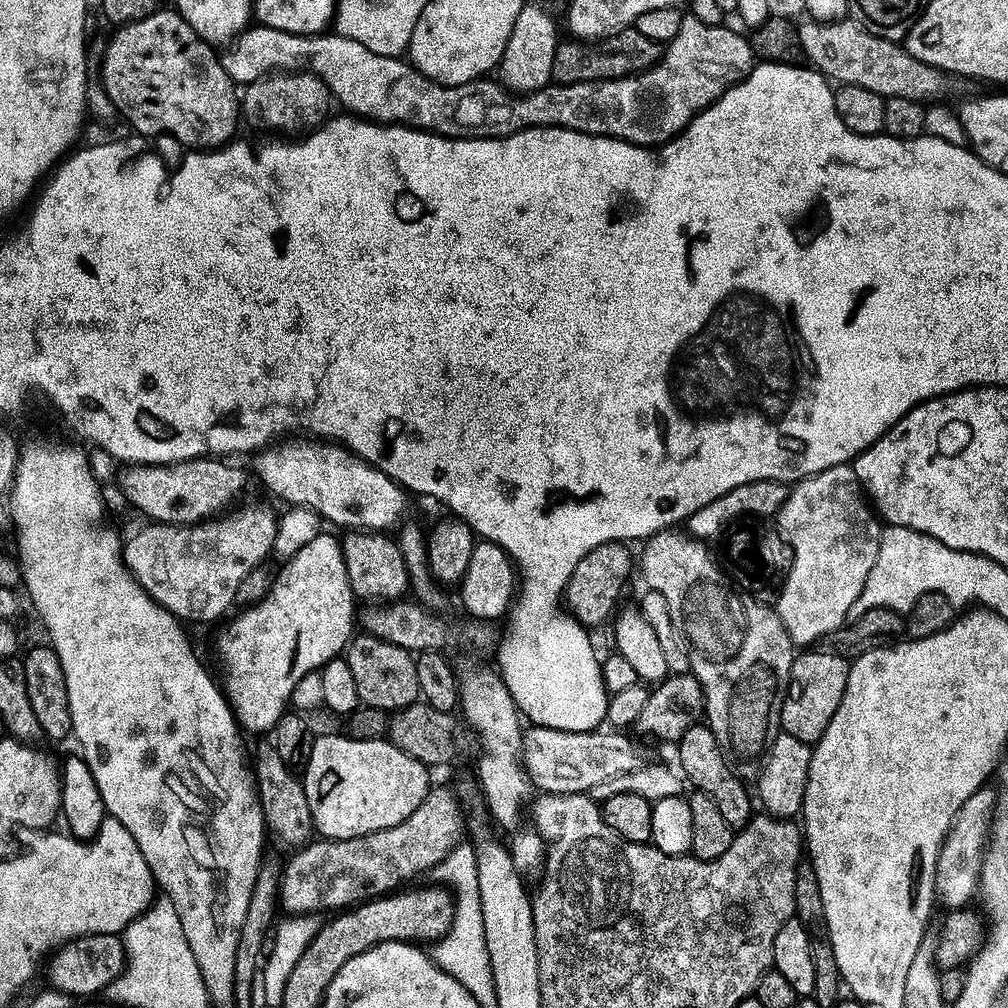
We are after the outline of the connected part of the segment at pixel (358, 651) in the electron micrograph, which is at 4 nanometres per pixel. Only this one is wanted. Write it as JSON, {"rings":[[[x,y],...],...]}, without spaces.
{"rings":[[[360,634],[348,645],[346,659],[358,685],[358,698],[363,707],[393,714],[420,700],[416,656],[402,650],[402,646],[390,646],[390,642],[382,642],[382,638]]]}

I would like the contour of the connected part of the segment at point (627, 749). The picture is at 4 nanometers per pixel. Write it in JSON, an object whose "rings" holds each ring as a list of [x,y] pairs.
{"rings":[[[529,727],[524,732],[522,765],[531,784],[545,795],[585,795],[616,777],[648,767],[650,757],[642,745],[635,744],[628,736],[603,736],[602,733]]]}

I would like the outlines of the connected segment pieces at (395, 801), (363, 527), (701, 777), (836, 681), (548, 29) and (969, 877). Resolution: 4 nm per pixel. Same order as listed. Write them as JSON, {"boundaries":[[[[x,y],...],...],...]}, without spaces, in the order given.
{"boundaries":[[[[348,734],[324,736],[321,740],[319,737],[312,745],[308,767],[302,772],[302,783],[310,802],[315,831],[325,840],[349,840],[390,830],[406,822],[429,794],[428,774],[429,769],[422,762],[406,755],[387,739],[358,740]]],[[[292,438],[287,442],[280,442],[275,446],[265,448],[263,452],[255,457],[255,460],[257,478],[260,479],[278,499],[285,500],[285,505],[293,508],[309,508],[312,512],[316,512],[320,516],[321,521],[328,523],[329,520],[330,523],[337,524],[338,527],[344,528],[343,530],[351,530],[354,532],[378,532],[381,534],[391,533],[393,531],[391,528],[403,518],[408,506],[408,500],[410,500],[409,495],[404,489],[392,481],[386,473],[380,471],[378,468],[372,467],[371,464],[361,460],[359,456],[349,452],[347,448],[335,442],[317,442],[312,438]]],[[[701,722],[693,726],[692,729],[686,730],[685,736],[678,743],[678,749],[680,749],[678,768],[686,777],[687,783],[695,791],[704,792],[710,798],[714,798],[714,803],[718,805],[719,812],[726,817],[726,822],[730,822],[733,830],[747,828],[748,823],[754,819],[754,811],[752,812],[753,793],[751,796],[748,793],[747,786],[736,777],[736,772],[731,768],[733,765],[730,763],[724,747],[720,745],[718,738],[707,723]]],[[[808,650],[797,655],[792,667],[792,685],[788,687],[788,697],[782,710],[783,735],[798,738],[798,742],[815,746],[830,730],[830,722],[834,722],[834,714],[838,714],[838,706],[846,698],[846,690],[850,682],[850,664],[835,653],[827,650]]],[[[525,3],[522,14],[518,14],[518,22],[514,26],[514,34],[506,46],[504,61],[498,69],[499,83],[510,92],[527,94],[540,92],[553,83],[555,74],[554,58],[560,49],[562,37],[556,29],[556,20],[540,4]]],[[[981,789],[969,798],[966,806],[962,806],[962,810],[954,818],[948,836],[944,839],[936,867],[936,895],[939,903],[945,904],[945,909],[967,909],[972,904],[972,895],[975,897],[981,887],[985,849],[989,845],[994,809],[998,804],[989,790]]]]}

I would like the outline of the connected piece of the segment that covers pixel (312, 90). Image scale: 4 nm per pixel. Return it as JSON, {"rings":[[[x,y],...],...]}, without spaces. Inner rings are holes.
{"rings":[[[309,72],[274,74],[249,85],[242,96],[242,116],[256,130],[270,130],[300,136],[323,127],[332,107],[329,88]]]}

